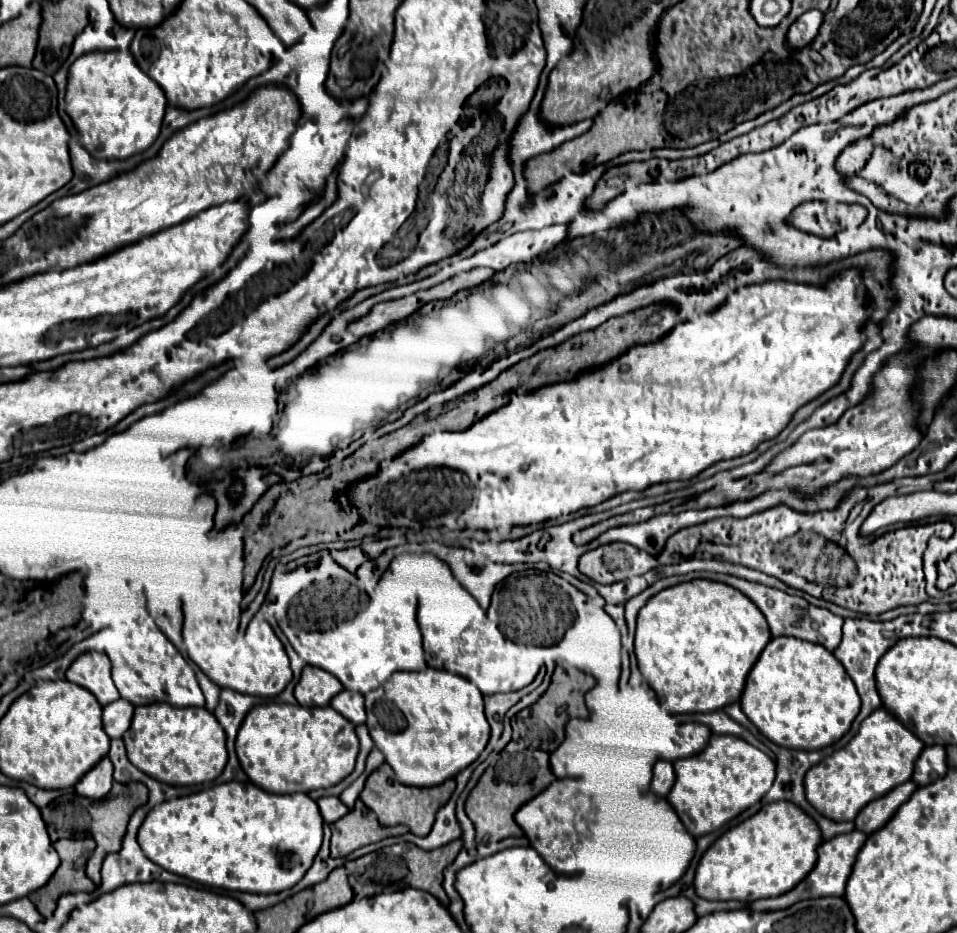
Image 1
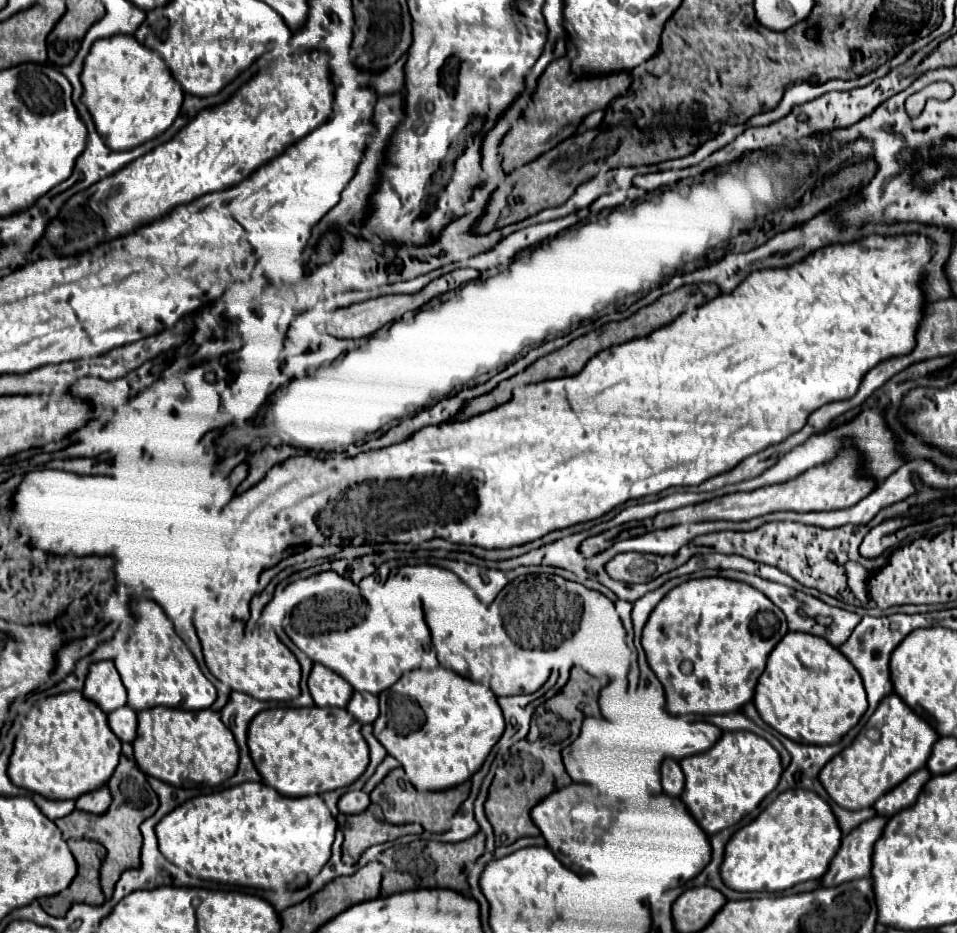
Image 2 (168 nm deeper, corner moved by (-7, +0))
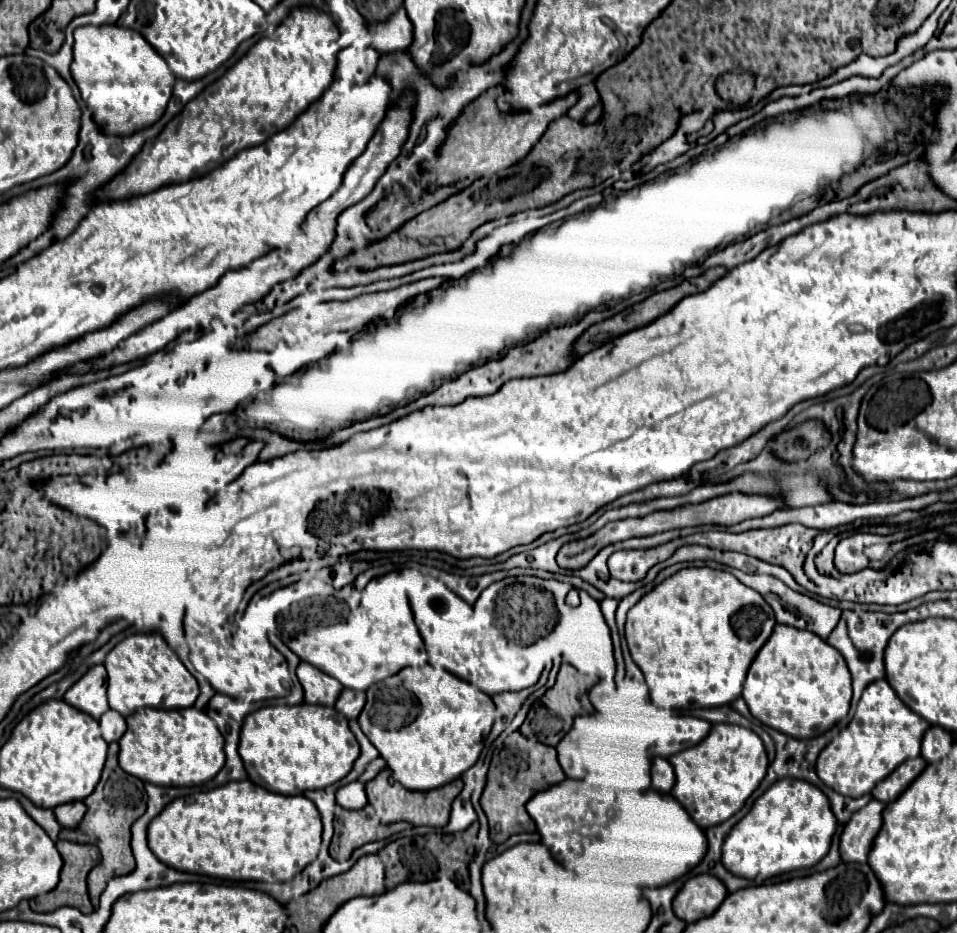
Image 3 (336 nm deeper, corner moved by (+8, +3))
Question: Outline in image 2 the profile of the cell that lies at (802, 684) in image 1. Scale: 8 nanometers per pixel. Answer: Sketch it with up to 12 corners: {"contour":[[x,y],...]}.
{"contour":[[789,632],[753,704],[793,742],[837,744],[865,714],[859,672]]}

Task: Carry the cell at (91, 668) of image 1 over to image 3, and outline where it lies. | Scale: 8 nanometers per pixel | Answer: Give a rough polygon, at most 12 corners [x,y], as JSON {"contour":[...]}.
{"contour":[[92,667],[64,695],[78,711],[106,713],[106,669]]}

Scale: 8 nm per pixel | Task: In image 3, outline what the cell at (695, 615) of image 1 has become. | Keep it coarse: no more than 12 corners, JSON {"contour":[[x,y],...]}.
{"contour":[[688,567],[626,641],[662,709],[736,701],[774,629],[762,595]]}

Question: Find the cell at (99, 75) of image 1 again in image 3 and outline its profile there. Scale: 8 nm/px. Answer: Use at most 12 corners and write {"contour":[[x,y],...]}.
{"contour":[[122,25],[74,31],[72,77],[110,135],[156,123],[176,83]]}

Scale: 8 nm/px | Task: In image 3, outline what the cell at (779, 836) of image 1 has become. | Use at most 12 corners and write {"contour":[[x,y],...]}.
{"contour":[[786,777],[724,841],[722,863],[764,883],[816,865],[838,821]]}

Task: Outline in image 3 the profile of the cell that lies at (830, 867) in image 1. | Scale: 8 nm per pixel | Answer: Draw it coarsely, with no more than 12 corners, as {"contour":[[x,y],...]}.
{"contour":[[872,799],[840,835],[844,863],[866,863],[882,827],[884,803]]}

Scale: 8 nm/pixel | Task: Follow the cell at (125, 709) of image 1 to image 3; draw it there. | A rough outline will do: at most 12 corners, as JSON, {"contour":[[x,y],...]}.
{"contour":[[116,711],[100,717],[106,743],[118,741],[126,733],[126,721]]}

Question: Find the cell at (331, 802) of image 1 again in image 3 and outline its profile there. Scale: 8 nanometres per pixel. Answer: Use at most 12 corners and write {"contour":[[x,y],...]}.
{"contour":[[348,783],[336,791],[336,801],[344,809],[366,807],[364,785]]}

